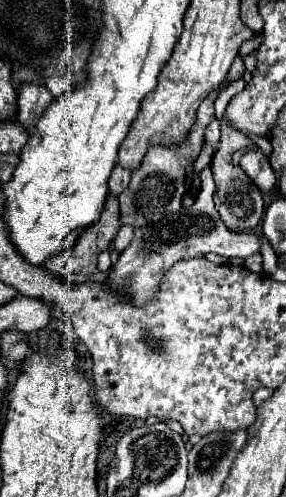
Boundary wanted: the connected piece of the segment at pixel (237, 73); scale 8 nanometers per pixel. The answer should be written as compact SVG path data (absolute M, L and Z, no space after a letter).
M237 54L237 56L235 56L235 60L233 60L233 64L231 64L231 68L229 68L229 72L227 72L227 78L225 78L223 82L235 82L235 80L243 78L243 72L245 72L243 58Z

